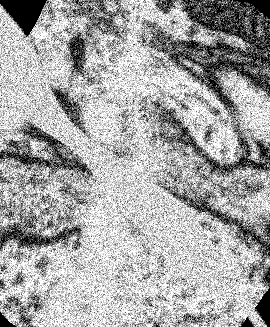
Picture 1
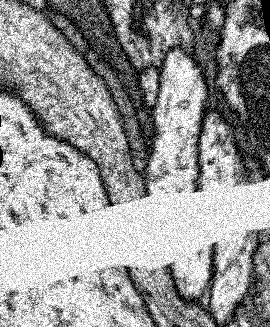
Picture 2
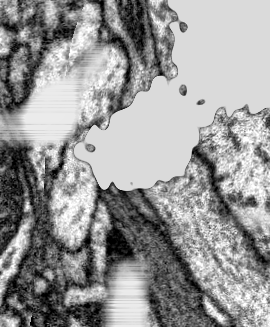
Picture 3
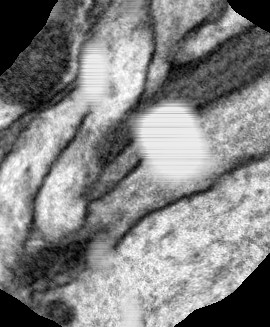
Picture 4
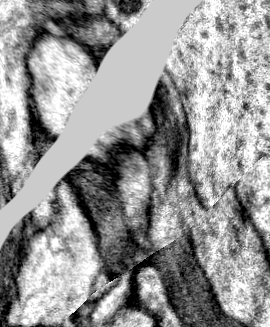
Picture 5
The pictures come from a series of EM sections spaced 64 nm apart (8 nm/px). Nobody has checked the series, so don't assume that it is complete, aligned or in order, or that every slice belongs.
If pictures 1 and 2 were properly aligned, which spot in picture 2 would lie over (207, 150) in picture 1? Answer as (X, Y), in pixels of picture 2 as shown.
(150, 186)

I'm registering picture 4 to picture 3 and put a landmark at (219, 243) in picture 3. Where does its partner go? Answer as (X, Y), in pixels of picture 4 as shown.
(268, 130)

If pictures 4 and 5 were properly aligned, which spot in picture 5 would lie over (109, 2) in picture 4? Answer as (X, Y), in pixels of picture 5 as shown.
(18, 318)

